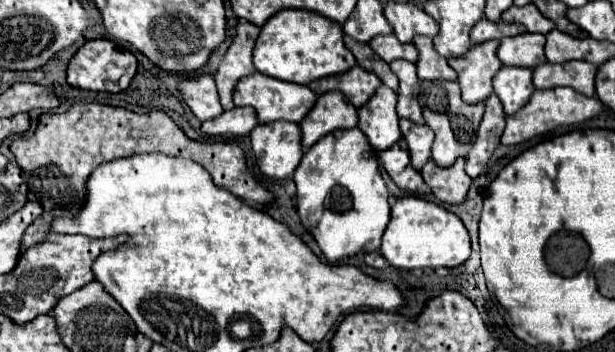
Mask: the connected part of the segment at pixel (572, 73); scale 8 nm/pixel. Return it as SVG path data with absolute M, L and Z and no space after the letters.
M580 60L564 64L540 64L534 68L534 86L540 90L550 90L558 86L570 86L584 96L594 96L596 66Z

